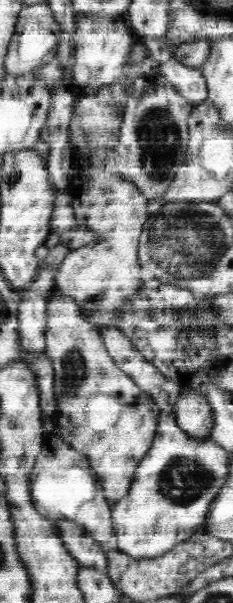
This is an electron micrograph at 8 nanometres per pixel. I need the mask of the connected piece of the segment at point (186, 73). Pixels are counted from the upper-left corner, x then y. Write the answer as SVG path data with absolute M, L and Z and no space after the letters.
M172 56L159 64L156 73L163 76L192 106L200 105L208 98L207 78L198 67L182 64Z

